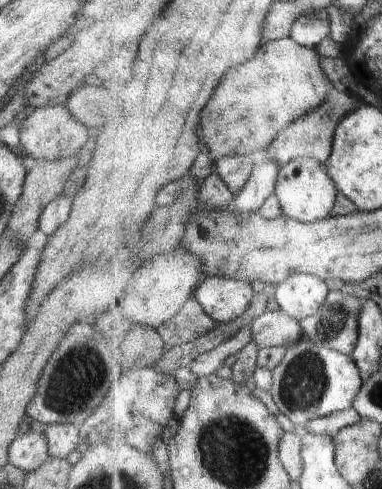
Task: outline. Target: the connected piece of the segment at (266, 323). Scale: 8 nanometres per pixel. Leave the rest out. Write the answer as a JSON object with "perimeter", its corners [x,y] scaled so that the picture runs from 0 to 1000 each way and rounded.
{"perimeter":[[[738,632],[696,638],[670,652],[660,669],[662,695],[681,712],[743,708],[757,714],[801,689],[793,661],[764,650]]]}

